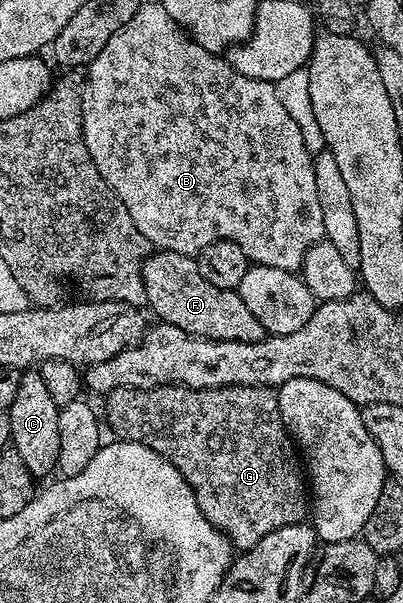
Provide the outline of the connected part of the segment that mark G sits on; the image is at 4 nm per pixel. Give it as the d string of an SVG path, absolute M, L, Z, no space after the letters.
M120 386L108 391L103 418L118 439L138 442L161 454L187 480L211 525L238 551L250 550L267 532L306 521L311 510L307 474L299 450L280 416L278 391L268 386L224 386L196 390L186 386Z

